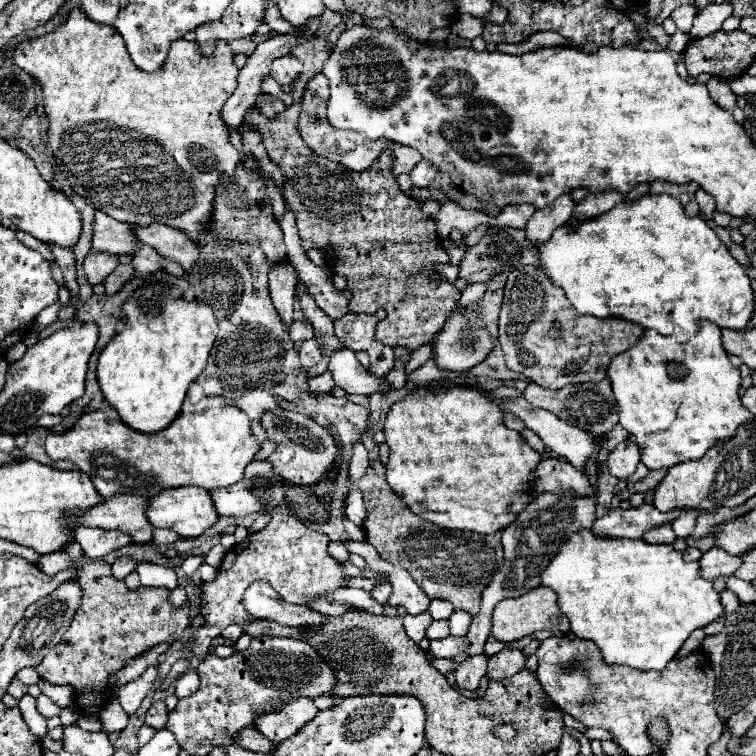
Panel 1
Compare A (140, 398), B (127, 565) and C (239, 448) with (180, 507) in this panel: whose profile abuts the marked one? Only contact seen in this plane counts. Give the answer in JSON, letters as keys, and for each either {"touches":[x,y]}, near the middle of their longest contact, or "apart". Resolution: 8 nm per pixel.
{"A":"apart","B":"apart","C":{"touches":[179,487]}}

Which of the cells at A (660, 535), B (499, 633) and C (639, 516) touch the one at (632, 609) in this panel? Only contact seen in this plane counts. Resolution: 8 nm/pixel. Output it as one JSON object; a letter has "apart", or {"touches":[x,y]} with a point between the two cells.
{"A":{"touches":[654,543]},"B":{"touches":[558,604]},"C":{"touches":[613,537]}}

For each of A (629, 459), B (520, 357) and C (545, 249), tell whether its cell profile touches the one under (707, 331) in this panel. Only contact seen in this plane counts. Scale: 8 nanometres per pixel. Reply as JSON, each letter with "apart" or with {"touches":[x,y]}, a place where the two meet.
{"A":{"touches":[637,447]},"B":{"touches":[624,352]},"C":{"touches":[690,338]}}

